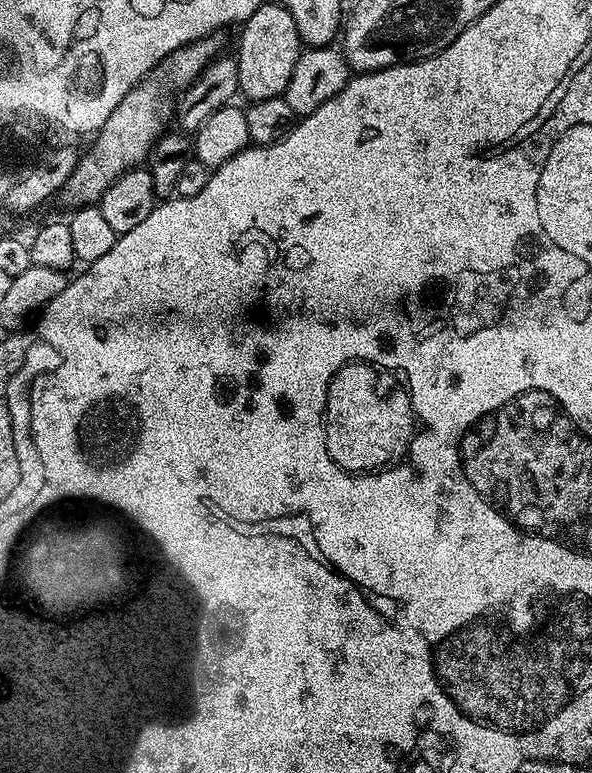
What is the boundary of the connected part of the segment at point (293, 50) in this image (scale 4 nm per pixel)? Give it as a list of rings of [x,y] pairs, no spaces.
[[[262,2],[248,20],[243,21],[240,32],[240,53],[234,59],[238,66],[240,92],[248,95],[249,101],[265,100],[283,96],[290,74],[294,74],[294,62],[298,62],[302,51],[302,41],[286,10],[279,2]]]

